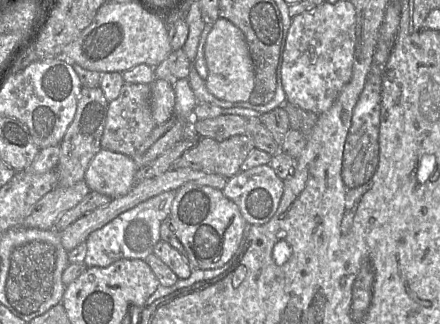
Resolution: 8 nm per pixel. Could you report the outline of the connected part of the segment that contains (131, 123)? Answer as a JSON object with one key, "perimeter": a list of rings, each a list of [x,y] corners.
{"perimeter":[[[125,82],[119,96],[109,102],[101,147],[132,157],[156,126],[151,107],[151,85]]]}

